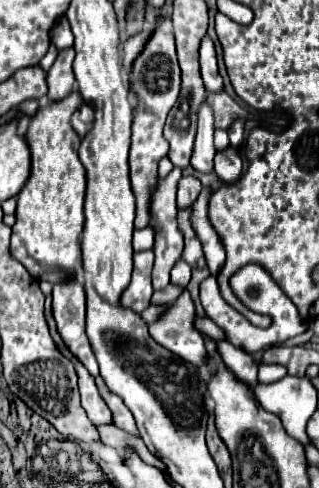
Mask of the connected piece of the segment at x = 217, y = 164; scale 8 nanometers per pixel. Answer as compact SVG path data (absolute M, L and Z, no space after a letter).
M228 147L226 151L217 151L214 159L213 172L224 183L236 183L242 177L242 159L238 149Z

